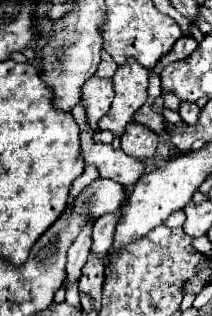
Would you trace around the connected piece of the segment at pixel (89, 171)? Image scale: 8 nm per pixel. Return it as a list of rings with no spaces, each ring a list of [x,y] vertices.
[[[88,165],[86,167],[86,171],[74,181],[74,185],[72,185],[72,191],[70,191],[70,195],[78,195],[90,181],[94,181],[98,177],[98,169],[94,167],[94,165]]]

